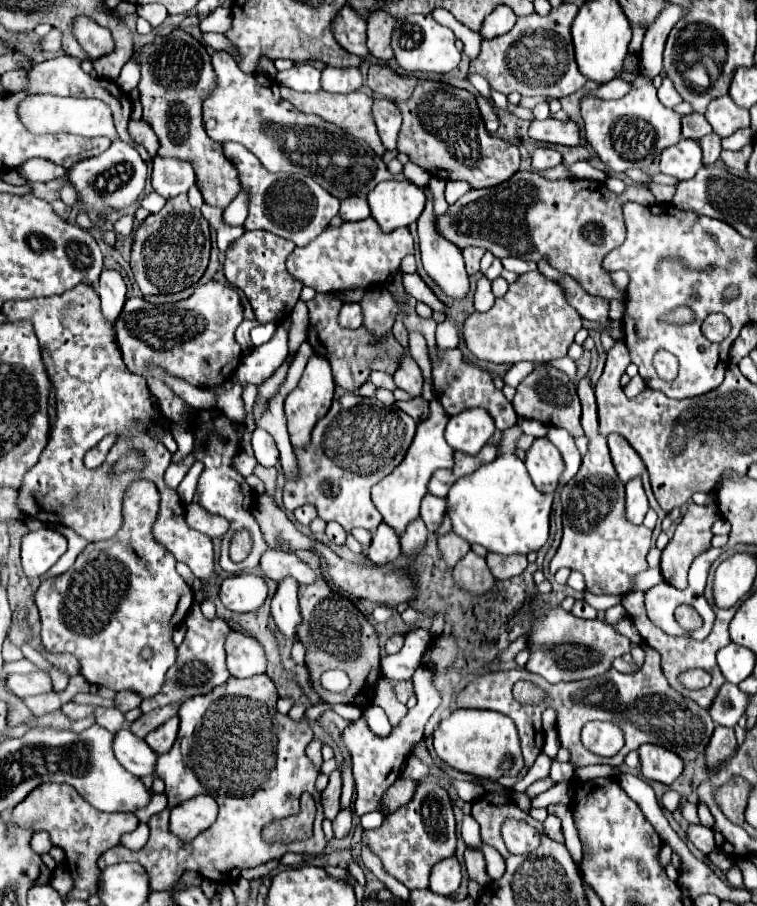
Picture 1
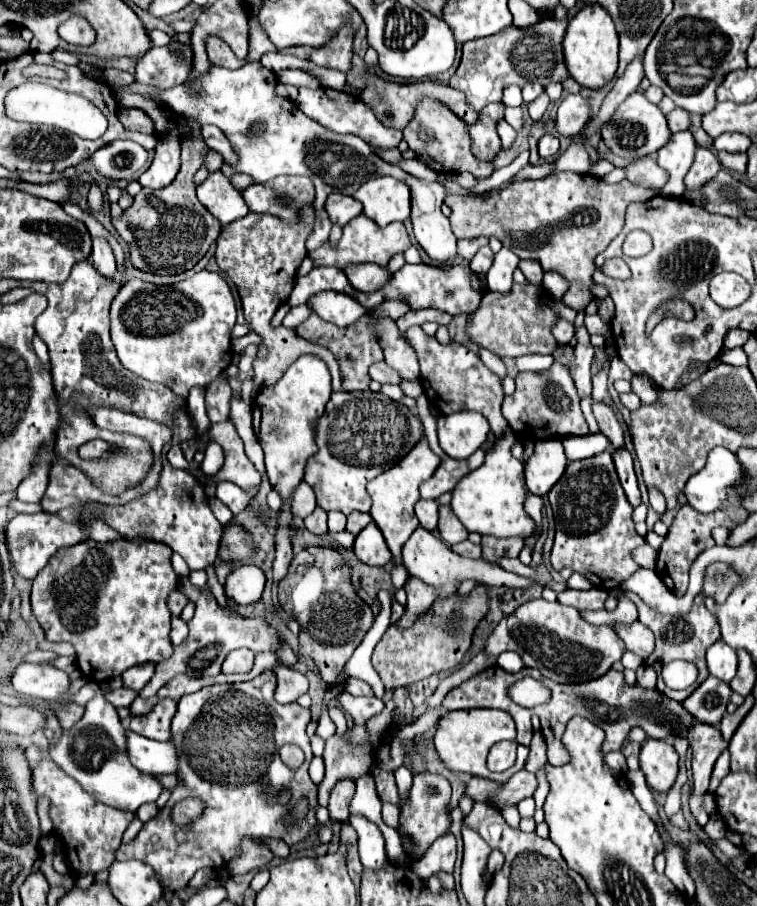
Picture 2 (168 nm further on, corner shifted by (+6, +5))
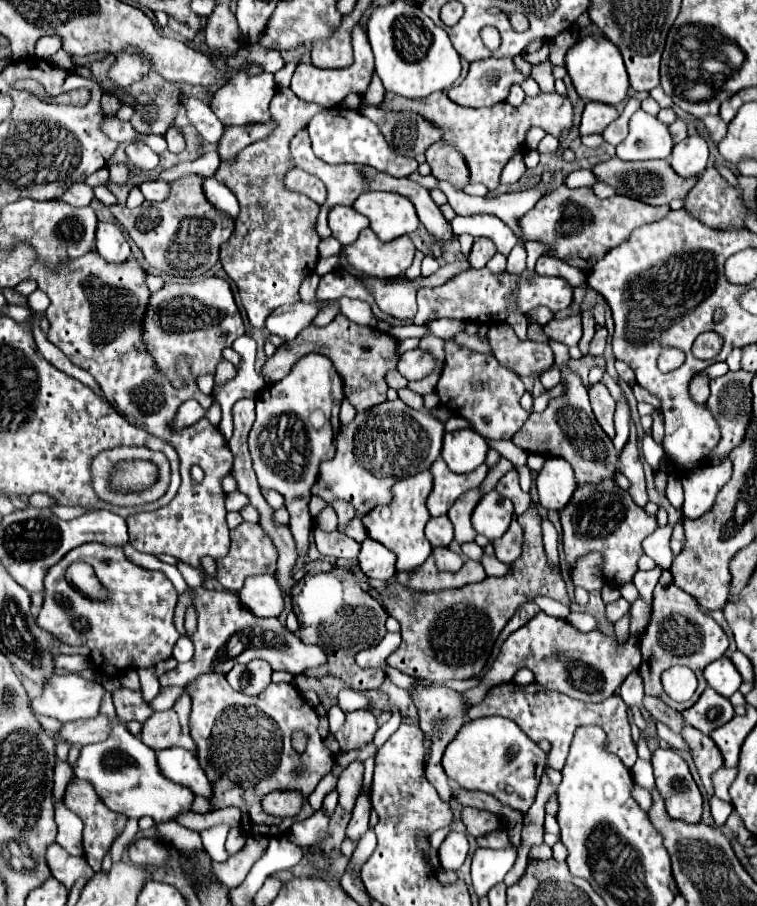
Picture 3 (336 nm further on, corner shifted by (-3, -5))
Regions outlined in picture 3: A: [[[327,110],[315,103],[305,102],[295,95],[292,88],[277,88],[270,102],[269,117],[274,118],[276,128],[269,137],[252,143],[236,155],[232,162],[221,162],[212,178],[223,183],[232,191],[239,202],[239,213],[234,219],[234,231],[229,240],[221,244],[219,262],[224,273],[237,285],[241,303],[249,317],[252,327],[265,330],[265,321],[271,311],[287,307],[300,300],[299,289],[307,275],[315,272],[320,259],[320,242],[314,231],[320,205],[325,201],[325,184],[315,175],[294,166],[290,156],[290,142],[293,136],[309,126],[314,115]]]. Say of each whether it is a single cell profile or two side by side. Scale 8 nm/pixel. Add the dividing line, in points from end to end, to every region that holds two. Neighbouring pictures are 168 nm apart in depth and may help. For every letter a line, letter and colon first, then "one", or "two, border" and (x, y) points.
A: two, border (294, 168), (285, 175), (285, 184), (292, 190), (306, 194), (319, 206)

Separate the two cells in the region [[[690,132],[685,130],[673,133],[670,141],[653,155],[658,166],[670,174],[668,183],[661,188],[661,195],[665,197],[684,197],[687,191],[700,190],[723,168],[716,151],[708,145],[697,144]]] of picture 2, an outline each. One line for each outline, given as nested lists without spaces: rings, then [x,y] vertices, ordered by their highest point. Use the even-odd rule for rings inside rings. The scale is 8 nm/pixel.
[[[690,130],[673,133],[670,141],[656,151],[654,160],[670,174],[668,183],[661,188],[665,197],[684,197],[687,191],[684,179],[694,162],[697,143]]]
[[[697,144],[694,162],[684,179],[686,191],[700,190],[722,169],[716,151],[712,147]]]

